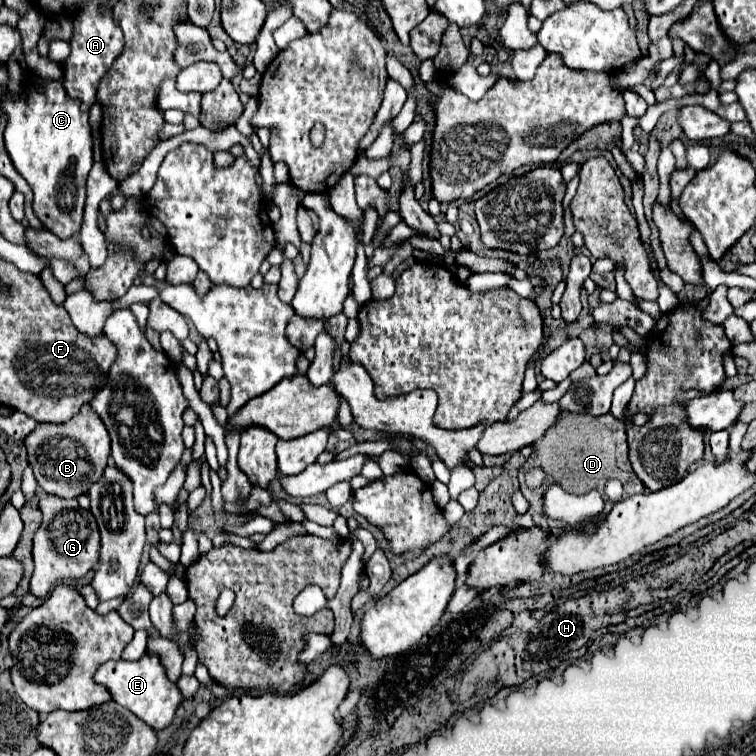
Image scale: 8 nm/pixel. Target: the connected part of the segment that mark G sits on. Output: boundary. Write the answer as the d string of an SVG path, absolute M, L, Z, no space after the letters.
M43 496L39 508L43 512L43 522L33 538L35 572L31 576L31 592L37 598L45 598L55 584L63 580L81 578L99 562L101 534L91 510L81 508L77 500Z

